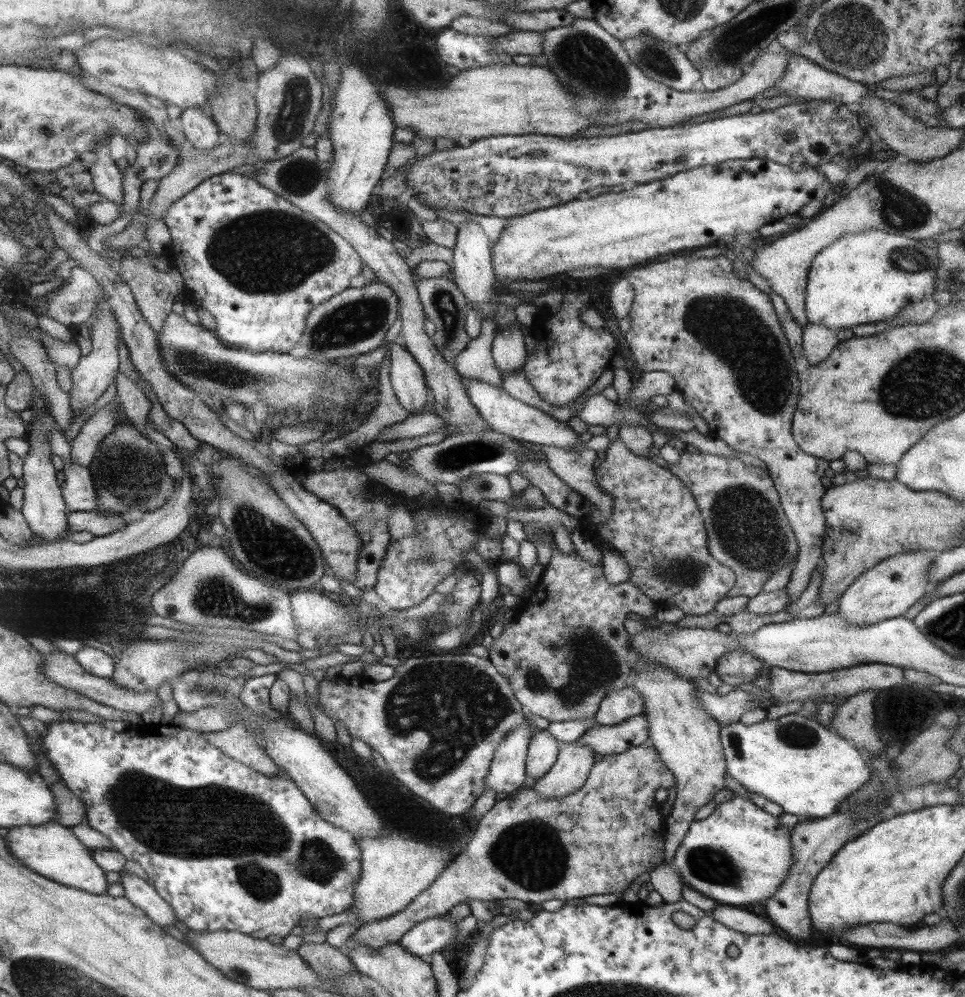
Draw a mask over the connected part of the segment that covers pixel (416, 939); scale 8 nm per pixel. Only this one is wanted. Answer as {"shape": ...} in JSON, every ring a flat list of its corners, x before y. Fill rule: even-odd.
{"shape":[[446,915,428,918,408,930,397,942,413,955,428,959,433,952,442,951,454,942,458,924]]}

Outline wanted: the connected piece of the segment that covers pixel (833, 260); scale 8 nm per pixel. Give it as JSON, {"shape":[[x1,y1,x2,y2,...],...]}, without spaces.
{"shape":[[880,229,846,233,822,249,809,268,806,286,808,324,824,325,836,331,892,319,906,305,932,296,938,266,938,249,925,246,922,239]]}

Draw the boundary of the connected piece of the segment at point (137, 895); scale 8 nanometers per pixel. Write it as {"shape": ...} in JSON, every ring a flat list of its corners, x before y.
{"shape":[[121,871,120,874,122,875,120,882,124,888,124,896,137,908,140,908,149,920,162,927,176,924,177,917,171,904,168,904,158,894,151,883,125,871]]}

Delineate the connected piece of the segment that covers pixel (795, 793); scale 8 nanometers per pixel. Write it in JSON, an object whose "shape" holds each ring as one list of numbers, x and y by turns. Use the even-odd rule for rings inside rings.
{"shape":[[805,713,780,716,775,720,767,718,761,722,746,725,741,721,721,726,720,740,727,764,727,772,748,791,758,793,783,808,783,812,795,814,800,819,820,819,841,811,840,804,860,790,873,771,870,762,858,747,828,730]]}

